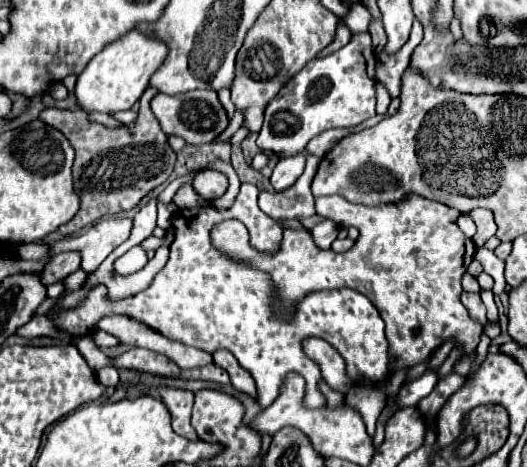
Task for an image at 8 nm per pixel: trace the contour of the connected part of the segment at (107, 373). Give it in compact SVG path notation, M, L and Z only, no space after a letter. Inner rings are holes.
M104 367L98 372L99 381L103 383L106 387L116 387L117 383L119 382L119 373L118 370L114 367ZM105 379L109 380L110 382L107 383Z

